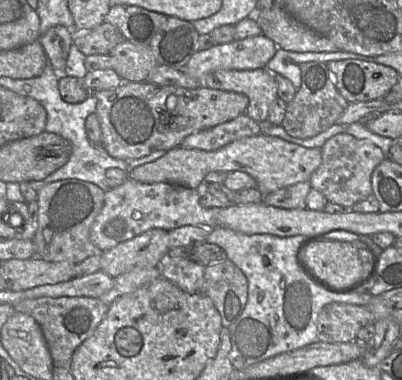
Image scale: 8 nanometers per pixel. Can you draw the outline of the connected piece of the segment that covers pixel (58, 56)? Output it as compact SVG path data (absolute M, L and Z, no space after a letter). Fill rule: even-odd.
M57 25L41 35L39 41L45 50L48 63L59 76L63 75L69 50L73 44L73 30Z

